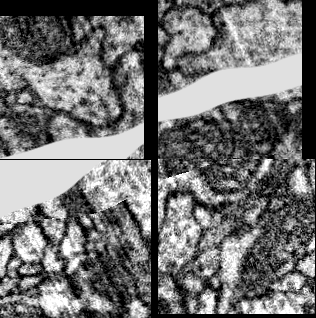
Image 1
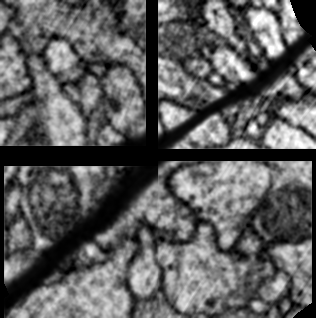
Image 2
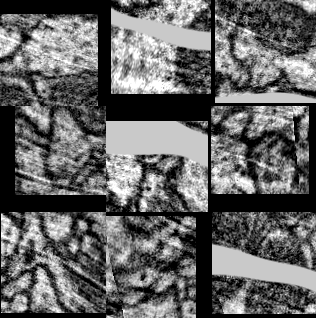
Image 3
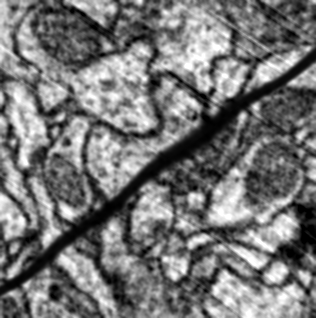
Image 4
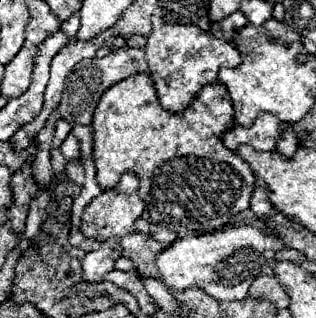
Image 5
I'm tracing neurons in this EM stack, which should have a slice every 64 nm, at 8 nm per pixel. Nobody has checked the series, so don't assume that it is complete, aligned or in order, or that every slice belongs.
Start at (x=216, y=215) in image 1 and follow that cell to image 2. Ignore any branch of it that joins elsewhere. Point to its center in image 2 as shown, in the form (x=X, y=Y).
(x=109, y=139)

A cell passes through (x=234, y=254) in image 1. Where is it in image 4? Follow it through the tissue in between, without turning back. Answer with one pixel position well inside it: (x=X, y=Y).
(x=269, y=176)

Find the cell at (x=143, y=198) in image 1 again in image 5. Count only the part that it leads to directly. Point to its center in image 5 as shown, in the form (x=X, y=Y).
(x=188, y=181)

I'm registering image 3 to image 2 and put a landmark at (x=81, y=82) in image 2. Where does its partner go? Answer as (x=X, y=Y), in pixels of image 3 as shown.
(x=94, y=177)

